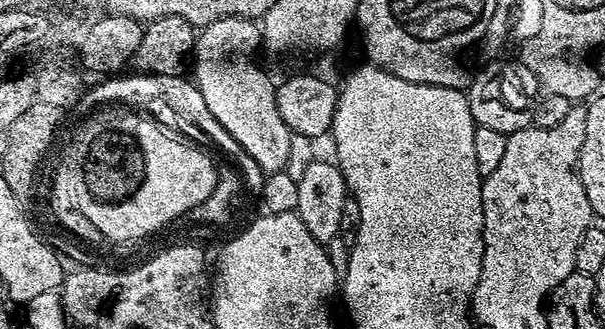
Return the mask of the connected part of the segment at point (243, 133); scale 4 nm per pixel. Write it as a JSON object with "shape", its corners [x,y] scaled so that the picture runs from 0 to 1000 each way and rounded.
{"shape":[[[377,49],[337,76],[322,122],[317,240],[336,286],[339,340],[372,386],[372,401],[433,511],[433,526],[469,523],[481,419],[474,371],[461,347],[458,271],[438,219],[425,210],[418,167],[435,134],[435,100],[418,61]]]}

